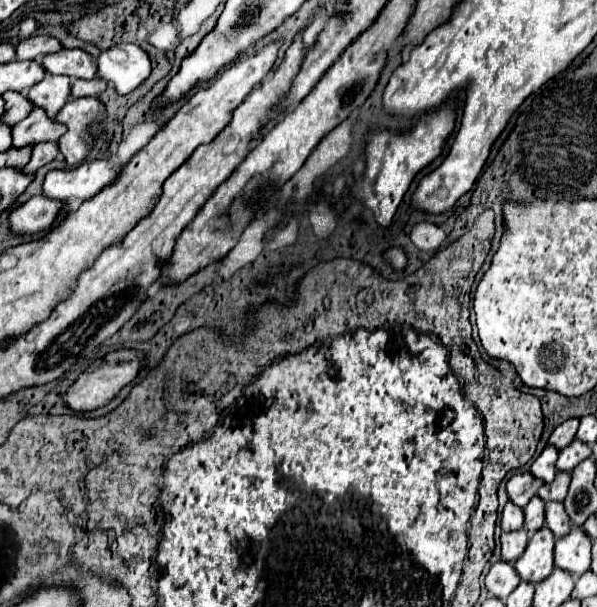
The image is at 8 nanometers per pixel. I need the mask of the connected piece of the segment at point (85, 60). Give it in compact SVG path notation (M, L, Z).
M74 48L74 50L60 50L40 58L40 64L50 74L64 74L72 78L94 78L96 76L96 62L92 54Z

